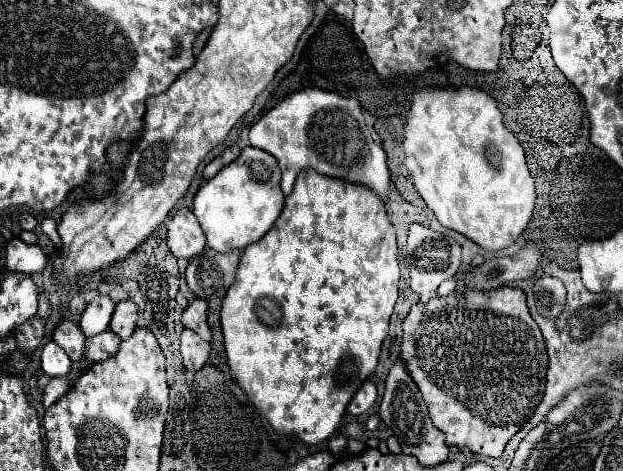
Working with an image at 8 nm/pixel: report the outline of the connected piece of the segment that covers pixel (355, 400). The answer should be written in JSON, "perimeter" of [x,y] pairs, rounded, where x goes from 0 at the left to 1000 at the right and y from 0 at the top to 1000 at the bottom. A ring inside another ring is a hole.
{"perimeter":[[[591,805],[581,813],[581,822],[568,834],[568,843],[562,847],[562,860],[559,860],[559,877],[562,881],[581,881],[587,868],[594,868],[604,851],[604,817]]]}

